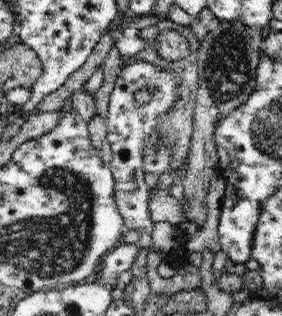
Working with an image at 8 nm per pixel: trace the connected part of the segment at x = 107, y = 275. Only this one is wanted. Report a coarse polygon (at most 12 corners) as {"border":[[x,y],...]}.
{"border":[[121,242],[103,257],[98,273],[109,290],[119,283],[119,274],[132,269],[139,248]]}

